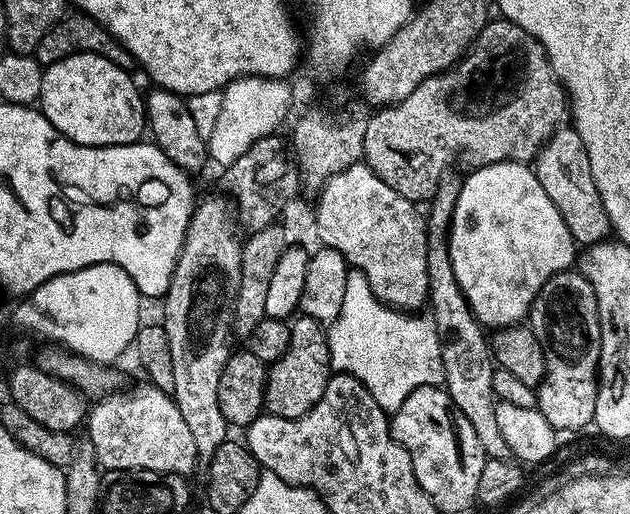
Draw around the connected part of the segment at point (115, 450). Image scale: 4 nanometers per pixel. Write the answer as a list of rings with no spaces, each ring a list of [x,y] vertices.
[[[153,387],[138,389],[135,393],[117,391],[101,398],[89,410],[88,443],[94,448],[94,457],[103,470],[143,469],[157,473],[190,475],[200,465],[196,439],[184,423],[184,415],[176,407],[171,394]]]

